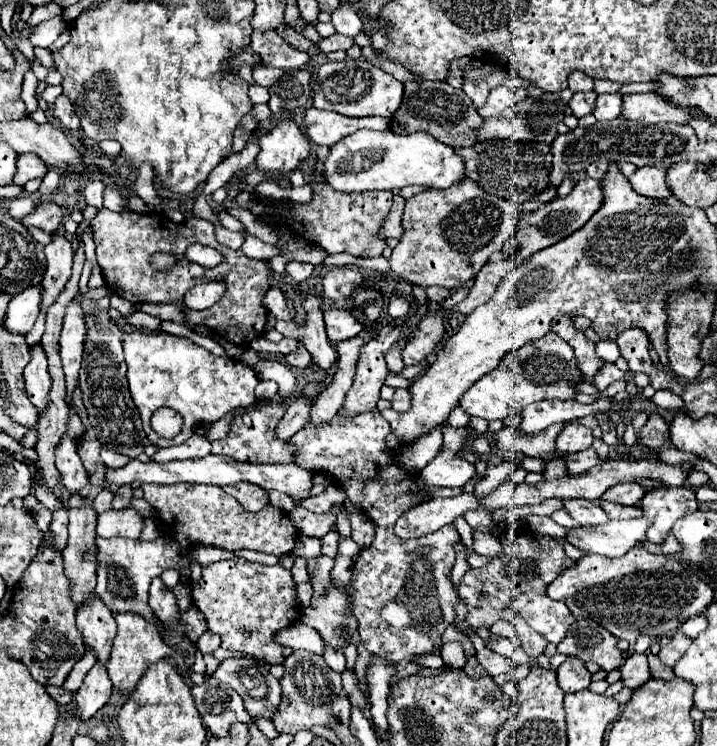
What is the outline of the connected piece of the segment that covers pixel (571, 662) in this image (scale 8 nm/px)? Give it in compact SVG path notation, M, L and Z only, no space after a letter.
M570 656L562 666L558 666L558 684L564 692L578 692L588 688L590 672L586 670L584 662L576 656Z

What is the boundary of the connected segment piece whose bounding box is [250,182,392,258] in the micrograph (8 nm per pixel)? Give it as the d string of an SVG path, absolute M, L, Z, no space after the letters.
M318 182L312 186L312 200L306 204L292 200L266 200L254 196L250 212L256 218L264 218L274 226L288 228L294 236L308 240L326 252L348 252L352 256L380 256L386 242L376 234L390 212L392 192L336 192L328 182Z

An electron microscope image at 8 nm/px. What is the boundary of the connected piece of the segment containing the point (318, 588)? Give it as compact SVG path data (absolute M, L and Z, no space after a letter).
M316 556L308 560L308 574L310 574L310 584L314 588L314 596L312 596L312 604L308 608L302 610L300 620L306 626L312 626L316 632L320 632L320 636L324 638L324 642L336 650L340 650L346 660L348 660L348 668L354 668L356 662L356 648L360 644L360 636L358 636L358 620L350 610L348 604L348 594L342 588L336 588L336 584L332 584L330 578L330 570L332 570L334 560L328 556Z

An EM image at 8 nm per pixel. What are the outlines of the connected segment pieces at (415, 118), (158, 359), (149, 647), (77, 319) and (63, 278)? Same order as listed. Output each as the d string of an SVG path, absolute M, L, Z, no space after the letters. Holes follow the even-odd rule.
M408 82L404 86L402 106L392 116L390 130L396 134L412 134L422 130L432 134L442 144L460 148L460 146L472 146L478 142L476 132L480 130L482 122L484 120L480 118L480 114L476 122L476 106L462 90L456 90L446 82Z
M164 332L124 334L124 360L128 366L130 394L140 410L144 432L158 448L184 444L192 436L194 422L204 420L212 424L234 408L256 404L254 388L258 384L258 376L252 368L234 358L214 356L188 338L170 336ZM158 406L168 406L182 414L184 424L174 438L162 438L152 430L150 418Z
M132 612L126 614L114 614L114 620L118 624L118 634L114 638L114 646L112 646L112 656L106 664L108 668L108 676L114 684L114 688L118 688L124 698L130 698L130 694L134 692L138 680L144 676L144 672L148 670L150 664L154 664L156 660L170 656L172 650L162 642L156 626L148 624L142 616L136 616Z
M74 296L66 308L64 328L62 328L62 336L60 336L60 356L62 356L62 366L64 366L64 374L66 374L66 384L68 384L68 402L76 388L78 370L82 364L84 332L88 332L88 326L84 324L84 312L80 308L80 302Z
M54 234L54 242L44 248L48 268L42 278L42 288L44 288L44 298L42 298L42 308L48 312L48 304L58 298L58 294L64 290L68 278L72 276L72 258L74 258L74 248L68 240L60 238Z

